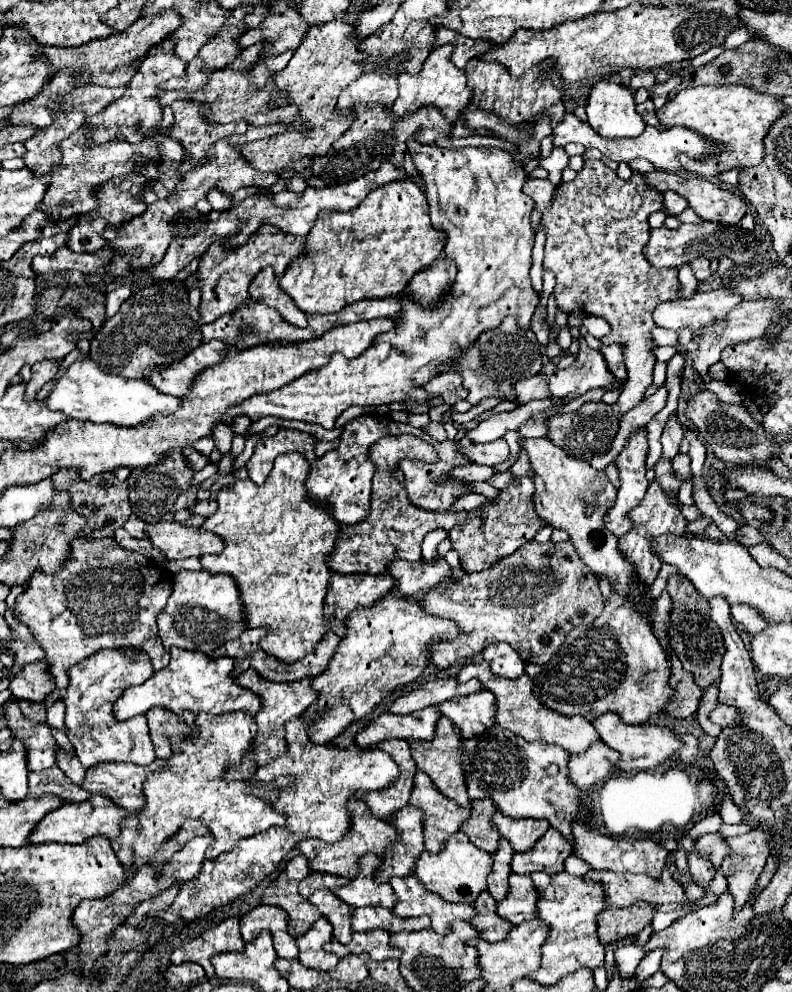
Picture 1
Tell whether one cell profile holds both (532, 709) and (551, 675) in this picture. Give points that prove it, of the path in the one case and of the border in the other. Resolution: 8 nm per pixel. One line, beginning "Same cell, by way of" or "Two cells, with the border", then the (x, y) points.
Two cells, with the border (533, 678), (532, 692), (537, 695), (537, 699), (546, 708), (564, 716), (584, 716), (586, 720), (591, 721)

